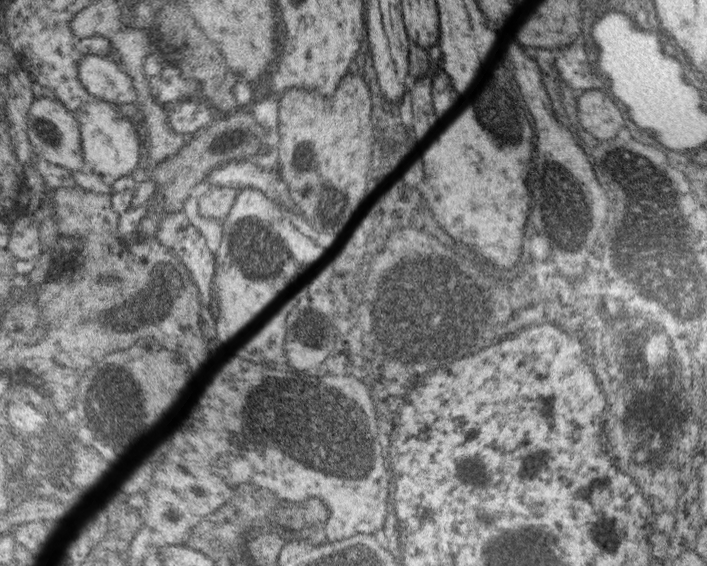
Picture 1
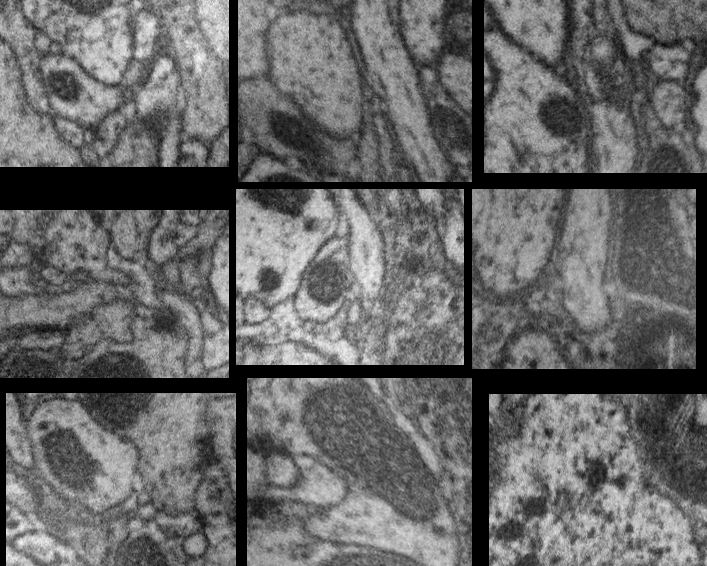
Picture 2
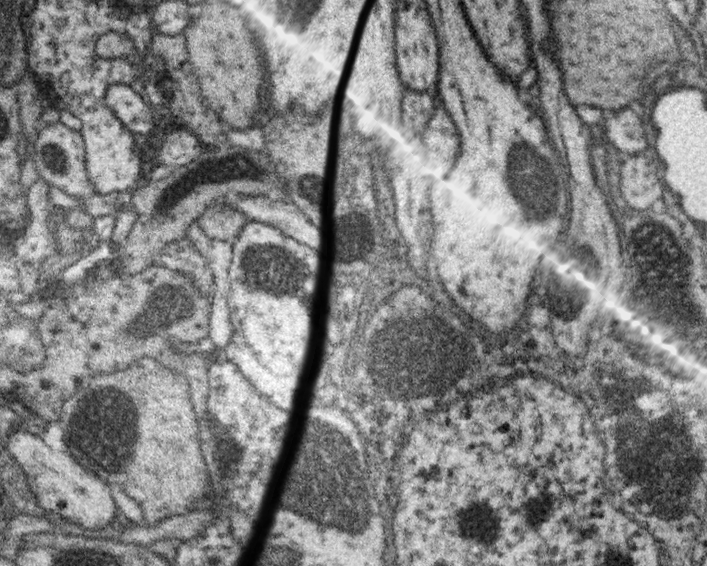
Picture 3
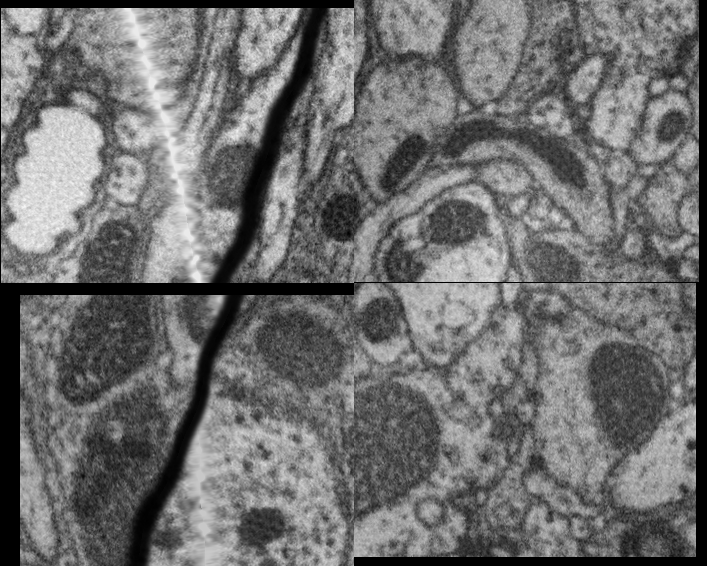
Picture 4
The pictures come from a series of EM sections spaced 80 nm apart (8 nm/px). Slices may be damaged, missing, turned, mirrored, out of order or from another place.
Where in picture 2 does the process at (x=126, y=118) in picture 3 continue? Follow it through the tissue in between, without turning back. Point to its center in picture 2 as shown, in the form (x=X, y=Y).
(x=146, y=27)

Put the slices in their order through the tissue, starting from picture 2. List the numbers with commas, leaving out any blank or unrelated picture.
2, 4, 3, 1

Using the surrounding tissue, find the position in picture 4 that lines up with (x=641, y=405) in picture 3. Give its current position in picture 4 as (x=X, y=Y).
(x=131, y=434)

